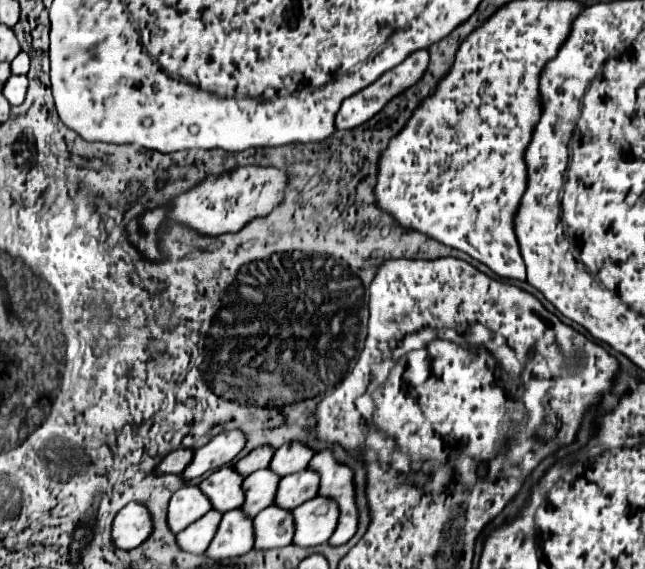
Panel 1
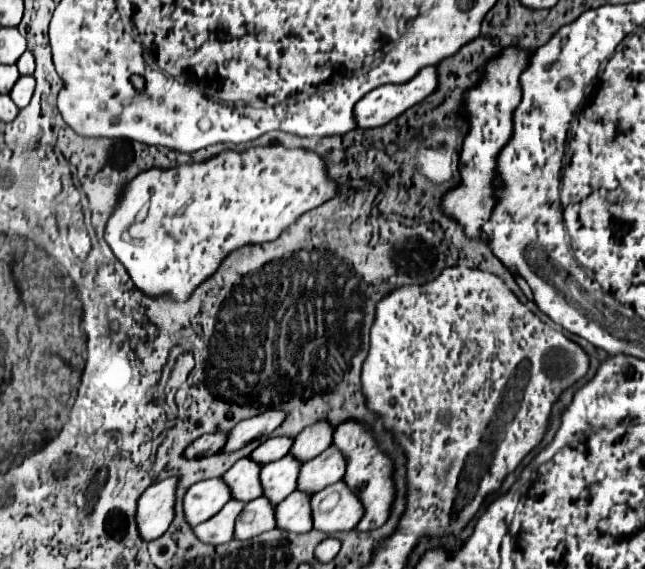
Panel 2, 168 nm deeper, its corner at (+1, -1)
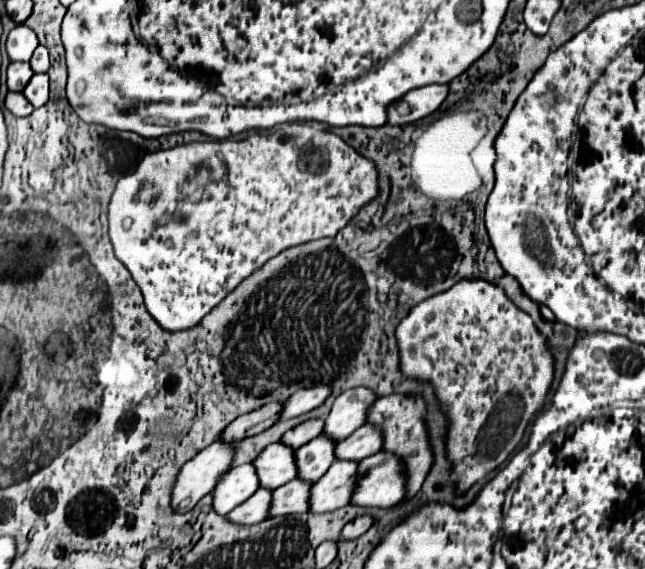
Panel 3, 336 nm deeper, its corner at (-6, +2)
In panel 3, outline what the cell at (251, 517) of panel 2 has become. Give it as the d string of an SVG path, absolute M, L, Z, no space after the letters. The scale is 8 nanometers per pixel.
M292 479L280 489L274 489L268 509L268 519L308 511L308 489L310 483L304 483L300 479Z

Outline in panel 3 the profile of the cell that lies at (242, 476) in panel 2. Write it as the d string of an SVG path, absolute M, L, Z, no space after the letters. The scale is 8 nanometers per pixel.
M272 443L260 451L260 455L252 461L260 487L278 489L280 485L284 485L296 477L292 453L294 453L294 449L288 449L282 443Z

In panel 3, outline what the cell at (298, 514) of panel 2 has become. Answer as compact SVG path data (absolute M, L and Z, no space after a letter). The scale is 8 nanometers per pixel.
M336 461L332 467L310 487L308 511L330 513L348 505L348 495L356 487L356 463Z

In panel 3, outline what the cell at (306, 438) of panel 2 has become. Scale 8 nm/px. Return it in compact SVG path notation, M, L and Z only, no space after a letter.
M356 387L348 389L342 395L336 397L332 411L324 419L324 435L328 435L332 441L342 441L350 433L354 433L358 427L364 425L364 413L366 405L370 405L376 399L376 395L370 389Z

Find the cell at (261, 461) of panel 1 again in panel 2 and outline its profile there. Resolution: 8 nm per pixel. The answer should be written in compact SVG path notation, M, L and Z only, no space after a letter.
M279 436L279 438L267 438L261 446L257 446L253 450L253 460L259 462L259 464L269 464L273 460L279 460L283 458L289 448L293 446L293 438L287 438L287 436Z

